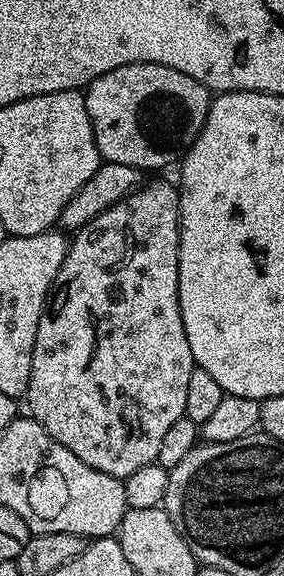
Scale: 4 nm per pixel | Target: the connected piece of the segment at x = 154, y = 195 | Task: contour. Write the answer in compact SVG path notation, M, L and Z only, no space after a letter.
M153 181L142 184L141 188L135 190L131 195L127 195L119 203L115 203L107 211L103 211L103 215L99 215L95 219L91 219L91 223L87 223L82 229L76 230L72 234L69 241L69 250L63 259L63 267L59 267L59 275L53 282L52 290L45 307L44 313L39 319L39 327L35 335L35 351L31 359L31 379L29 380L29 392L27 394L27 402L29 401L28 412L34 421L37 421L47 431L47 435L51 435L56 441L61 441L63 447L67 447L67 451L71 451L71 455L83 459L83 463L93 465L95 471L103 471L112 477L118 476L122 479L127 475L131 475L131 471L139 471L139 467L147 467L156 462L159 455L159 447L163 444L163 438L167 436L167 430L175 424L175 419L185 416L185 408L187 407L187 386L189 386L191 375L194 371L193 356L191 355L191 343L187 343L187 331L183 331L183 315L179 311L179 295L177 288L179 287L179 243L181 242L181 195L176 184L168 185L165 181Z

